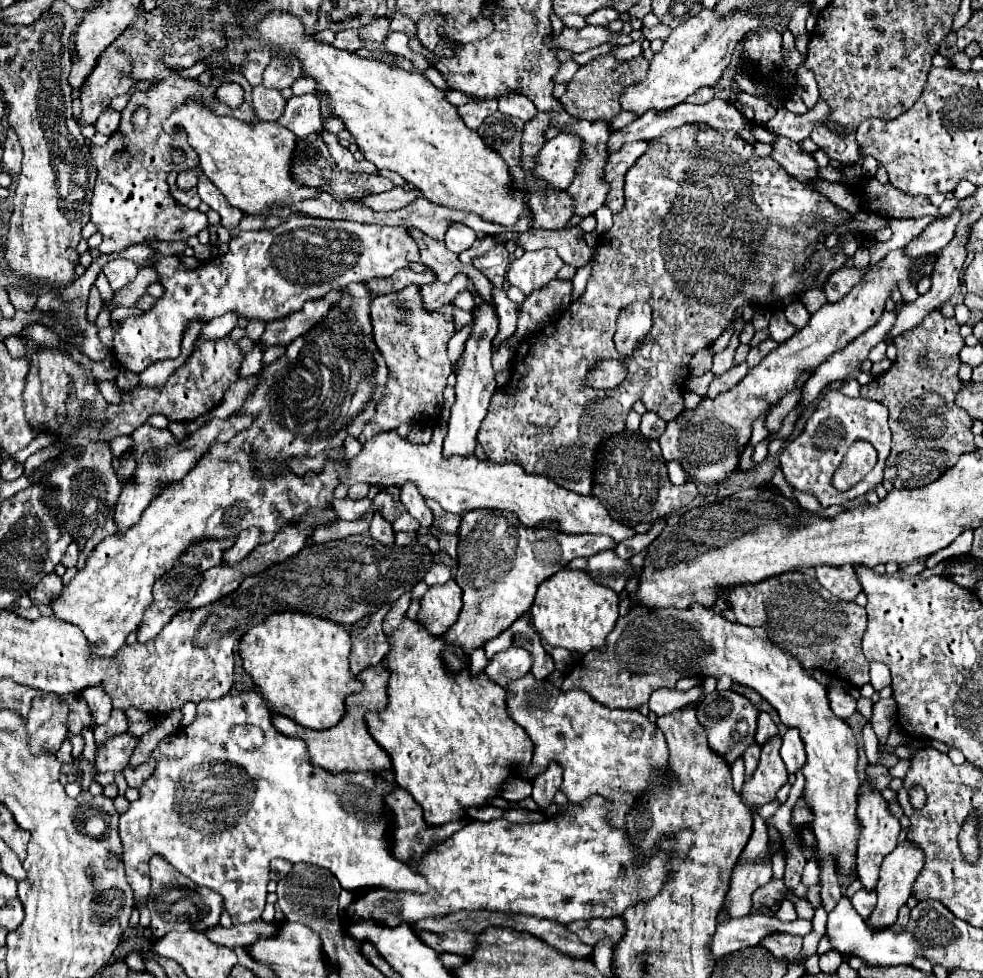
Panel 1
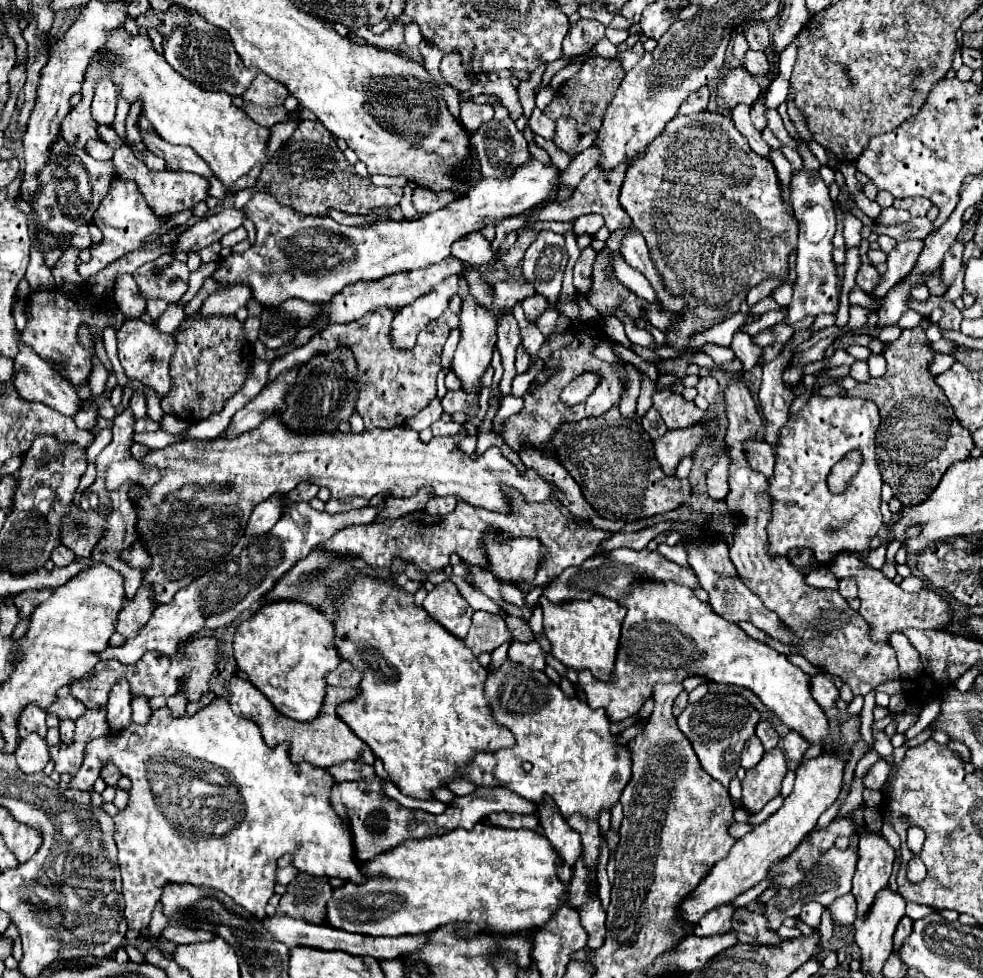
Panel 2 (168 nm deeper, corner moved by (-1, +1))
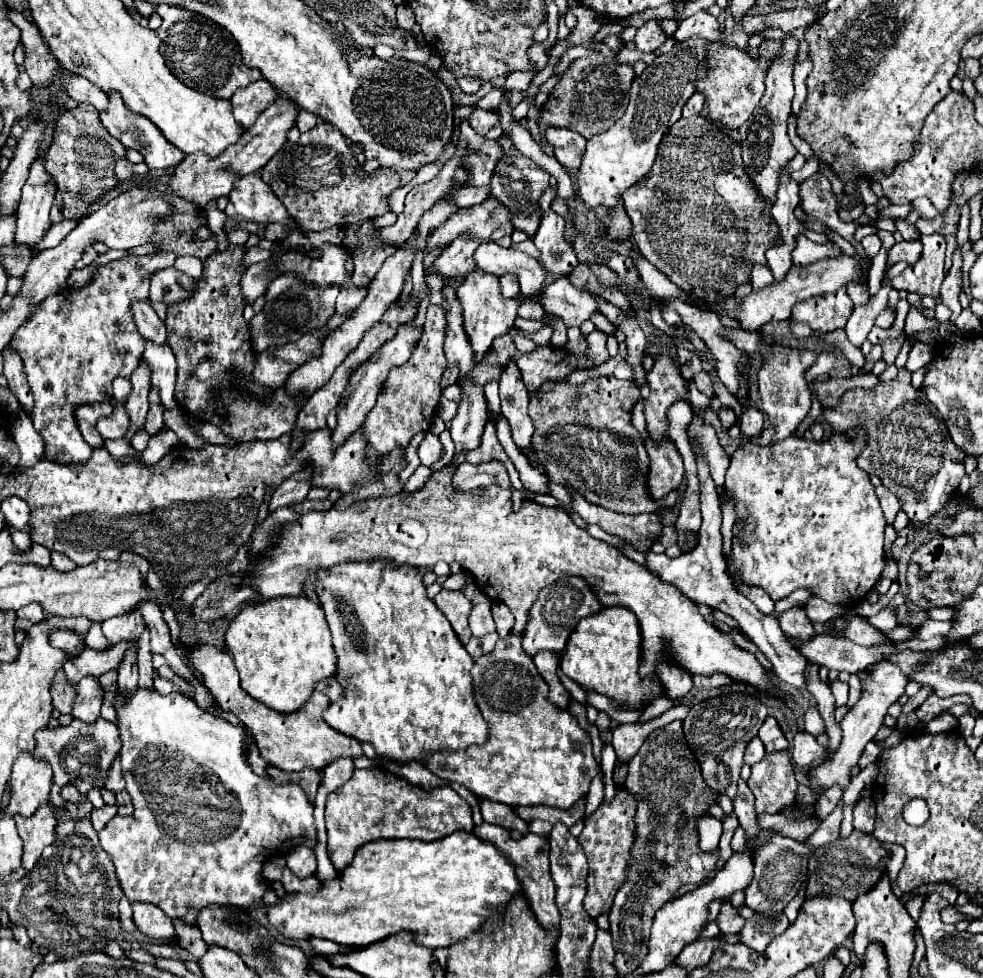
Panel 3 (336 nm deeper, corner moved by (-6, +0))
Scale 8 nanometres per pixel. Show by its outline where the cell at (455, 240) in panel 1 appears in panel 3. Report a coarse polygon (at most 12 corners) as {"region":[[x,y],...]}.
{"region":[[495,242],[475,250],[481,270],[515,274],[525,298],[545,292],[539,260]]}

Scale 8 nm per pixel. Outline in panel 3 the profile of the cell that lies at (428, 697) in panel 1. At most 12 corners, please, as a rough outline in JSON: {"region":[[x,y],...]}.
{"region":[[423,572],[315,580],[343,686],[323,720],[397,762],[487,738]]}

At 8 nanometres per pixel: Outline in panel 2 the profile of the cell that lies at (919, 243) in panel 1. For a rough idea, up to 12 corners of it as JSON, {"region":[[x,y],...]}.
{"region":[[922,239],[898,243],[888,253],[888,271],[872,291],[884,297],[916,265]]}

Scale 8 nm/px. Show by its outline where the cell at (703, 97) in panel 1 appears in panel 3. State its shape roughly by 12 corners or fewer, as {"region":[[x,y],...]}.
{"region":[[695,92],[683,106],[683,118],[699,114],[705,106],[703,94]]}

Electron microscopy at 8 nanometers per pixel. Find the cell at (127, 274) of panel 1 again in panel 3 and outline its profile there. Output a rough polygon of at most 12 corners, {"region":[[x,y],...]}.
{"region":[[151,302],[133,304],[133,316],[143,338],[167,342],[165,322]]}

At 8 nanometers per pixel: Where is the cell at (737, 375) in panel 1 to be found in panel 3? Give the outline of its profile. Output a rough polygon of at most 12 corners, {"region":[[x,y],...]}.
{"region":[[705,372],[693,376],[697,390],[713,396],[713,384]]}

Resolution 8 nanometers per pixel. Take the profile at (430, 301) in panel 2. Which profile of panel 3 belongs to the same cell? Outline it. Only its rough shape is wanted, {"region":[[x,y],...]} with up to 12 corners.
{"region":[[401,326],[353,374],[337,406],[333,450],[363,426],[393,366],[409,360],[421,330]]}

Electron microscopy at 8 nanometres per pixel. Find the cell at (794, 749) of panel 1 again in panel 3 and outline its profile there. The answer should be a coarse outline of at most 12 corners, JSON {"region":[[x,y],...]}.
{"region":[[807,732],[793,742],[793,762],[809,768],[819,762],[825,748]]}

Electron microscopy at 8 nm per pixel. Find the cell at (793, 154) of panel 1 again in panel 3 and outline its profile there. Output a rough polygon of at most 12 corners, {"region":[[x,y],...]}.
{"region":[[847,290],[799,302],[791,320],[817,334],[845,328],[853,302]]}

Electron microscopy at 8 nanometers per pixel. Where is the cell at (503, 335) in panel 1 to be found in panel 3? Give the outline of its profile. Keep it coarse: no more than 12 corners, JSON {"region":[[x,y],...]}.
{"region":[[549,483],[549,492],[559,502],[571,506],[571,495],[565,487]]}

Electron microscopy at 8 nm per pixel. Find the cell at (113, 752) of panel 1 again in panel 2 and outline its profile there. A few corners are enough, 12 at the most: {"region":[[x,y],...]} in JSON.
{"region":[[220,697],[86,745],[132,781],[124,917],[166,881],[256,919],[286,853],[368,881],[332,773]]}

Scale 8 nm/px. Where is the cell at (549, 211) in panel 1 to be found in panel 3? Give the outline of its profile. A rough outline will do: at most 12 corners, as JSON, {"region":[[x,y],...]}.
{"region":[[509,274],[499,278],[501,298],[517,298],[519,294],[517,278]]}

